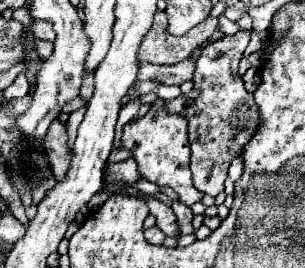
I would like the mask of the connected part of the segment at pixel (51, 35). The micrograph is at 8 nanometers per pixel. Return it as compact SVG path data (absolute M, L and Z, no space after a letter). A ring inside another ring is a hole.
M34 21L32 25L32 33L38 37L38 39L46 39L46 41L54 42L56 39L56 33L52 29L52 23L50 21Z

